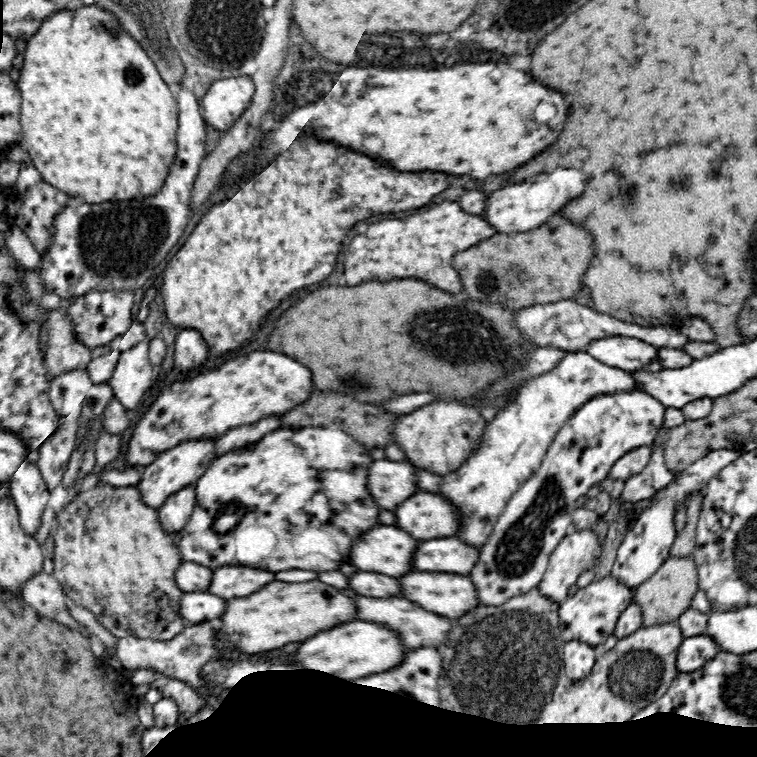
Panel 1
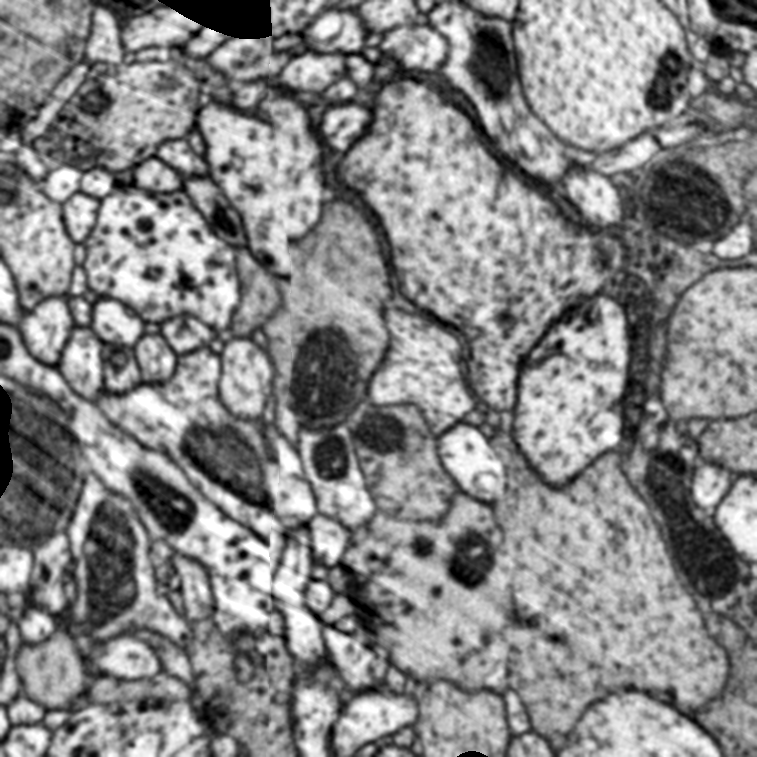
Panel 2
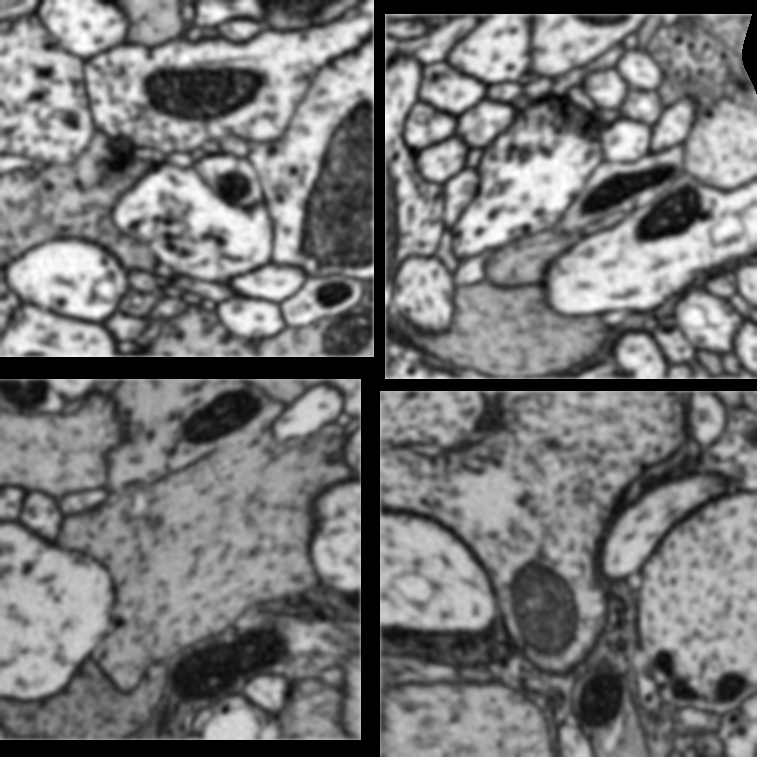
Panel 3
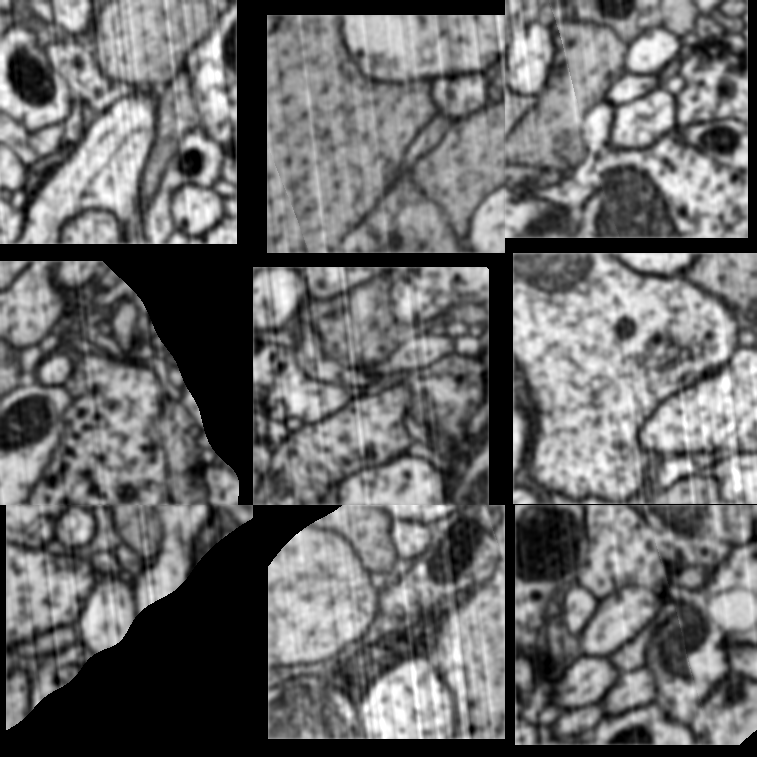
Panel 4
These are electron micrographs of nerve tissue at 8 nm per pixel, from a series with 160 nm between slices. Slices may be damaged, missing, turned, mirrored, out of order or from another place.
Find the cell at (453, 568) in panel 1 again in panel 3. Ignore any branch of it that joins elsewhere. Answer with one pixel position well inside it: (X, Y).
(424, 127)

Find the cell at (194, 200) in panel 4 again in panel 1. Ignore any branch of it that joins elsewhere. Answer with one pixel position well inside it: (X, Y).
(173, 513)

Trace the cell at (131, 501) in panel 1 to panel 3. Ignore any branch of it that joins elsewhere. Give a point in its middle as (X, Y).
(735, 139)

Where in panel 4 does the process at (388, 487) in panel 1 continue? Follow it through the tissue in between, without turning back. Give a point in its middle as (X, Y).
(578, 606)

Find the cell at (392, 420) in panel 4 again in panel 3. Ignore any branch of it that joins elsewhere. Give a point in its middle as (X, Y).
(166, 98)

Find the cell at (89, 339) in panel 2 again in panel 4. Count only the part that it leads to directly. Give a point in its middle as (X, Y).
(632, 689)

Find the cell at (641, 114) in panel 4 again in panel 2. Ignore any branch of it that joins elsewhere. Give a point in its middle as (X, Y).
(304, 640)

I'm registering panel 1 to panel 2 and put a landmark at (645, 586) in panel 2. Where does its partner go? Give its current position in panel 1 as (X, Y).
(639, 3)

